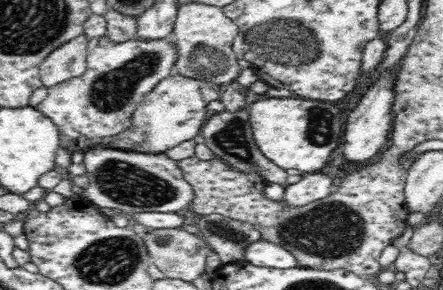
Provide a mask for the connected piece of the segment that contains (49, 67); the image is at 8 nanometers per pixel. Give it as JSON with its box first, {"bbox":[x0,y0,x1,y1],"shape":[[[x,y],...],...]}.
{"bbox":[40,34,88,88],"shape":[[[85,34],[54,49],[41,62],[40,80],[47,88],[81,75],[86,70],[88,39]]]}

